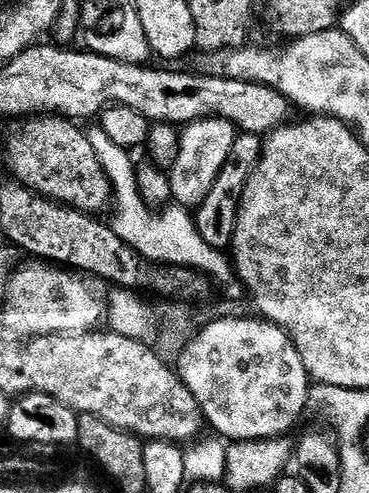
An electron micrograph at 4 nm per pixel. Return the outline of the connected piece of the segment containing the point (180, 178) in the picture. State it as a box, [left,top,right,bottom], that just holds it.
[168,117,238,210]

